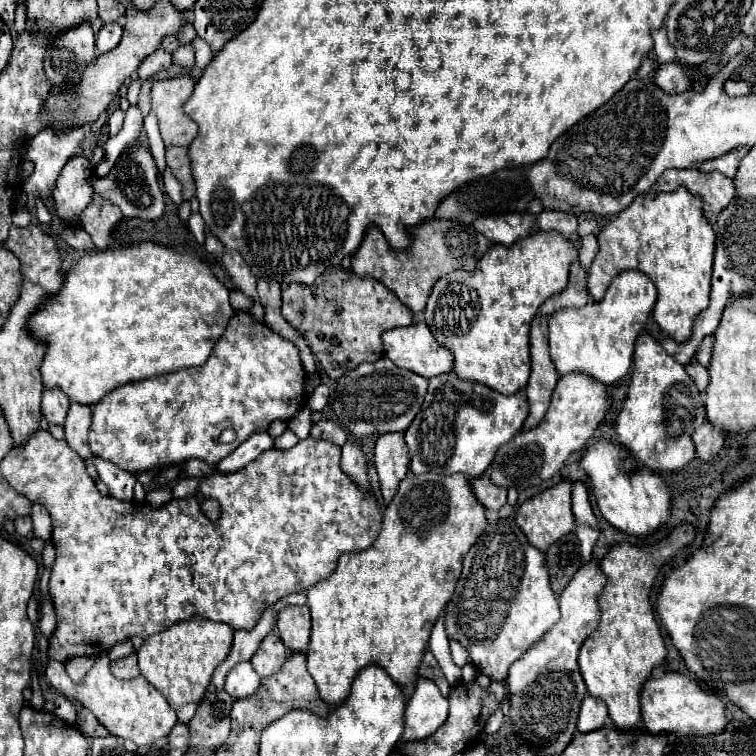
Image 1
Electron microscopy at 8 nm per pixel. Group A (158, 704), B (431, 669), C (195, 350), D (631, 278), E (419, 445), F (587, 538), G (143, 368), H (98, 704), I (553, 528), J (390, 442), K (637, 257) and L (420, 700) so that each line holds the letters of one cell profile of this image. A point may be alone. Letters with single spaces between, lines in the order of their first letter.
A H
B
C G
D
E
F
I
J
K
L

